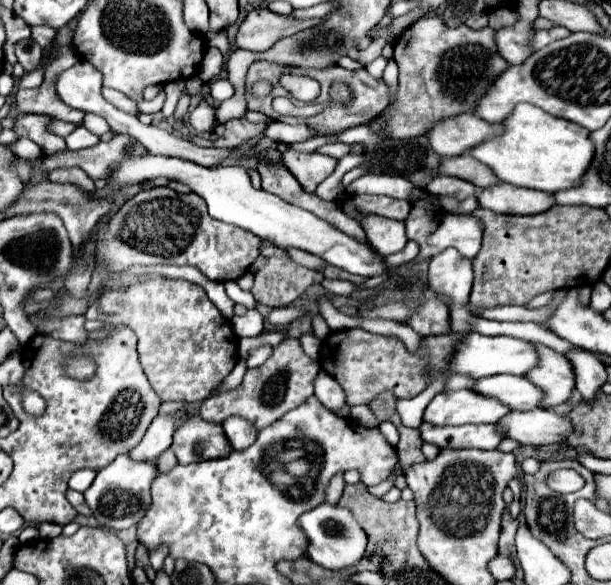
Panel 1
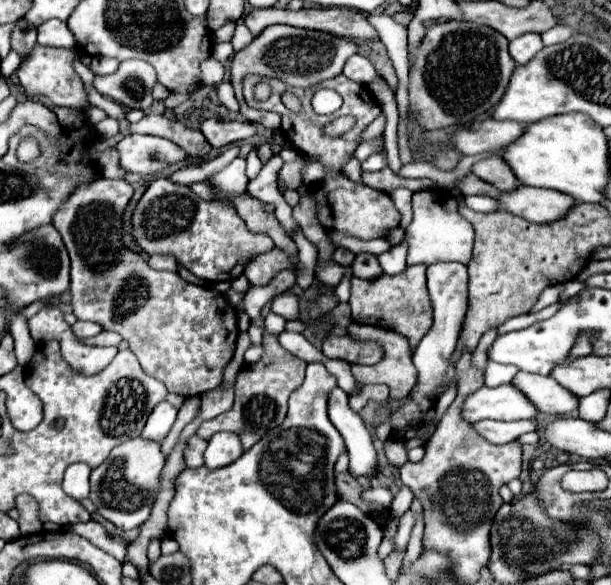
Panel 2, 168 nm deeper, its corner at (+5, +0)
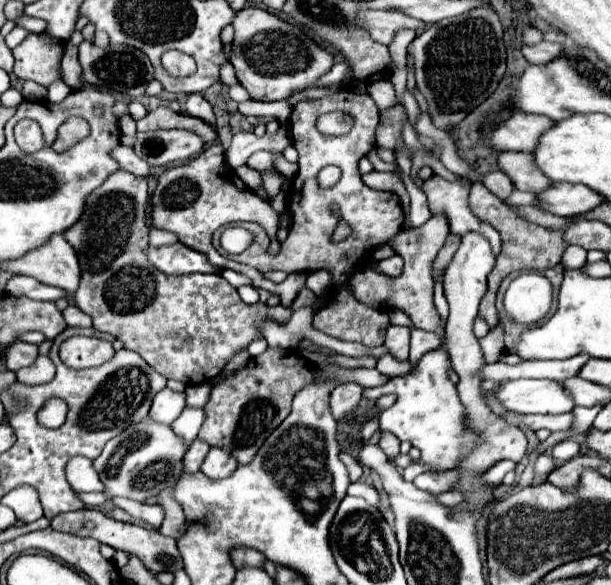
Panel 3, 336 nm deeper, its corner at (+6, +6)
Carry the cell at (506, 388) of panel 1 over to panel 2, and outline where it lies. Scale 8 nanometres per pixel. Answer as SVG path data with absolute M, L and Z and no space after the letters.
M518 372L512 384L536 406L536 410L540 410L540 414L564 416L578 408L578 398L550 376Z

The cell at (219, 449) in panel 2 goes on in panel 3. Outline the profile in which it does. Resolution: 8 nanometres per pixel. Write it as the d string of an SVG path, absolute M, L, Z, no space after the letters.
M211 448L205 462L201 464L201 472L205 476L209 476L211 480L219 480L219 478L227 478L231 476L231 472L235 472L237 462L231 454L223 452L221 448Z

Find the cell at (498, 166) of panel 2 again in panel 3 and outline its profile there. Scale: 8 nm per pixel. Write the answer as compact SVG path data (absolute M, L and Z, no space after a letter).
M503 152L499 154L499 170L507 172L517 190L541 194L553 184L547 176L543 176L543 172L539 172L539 168L535 168L533 154Z

